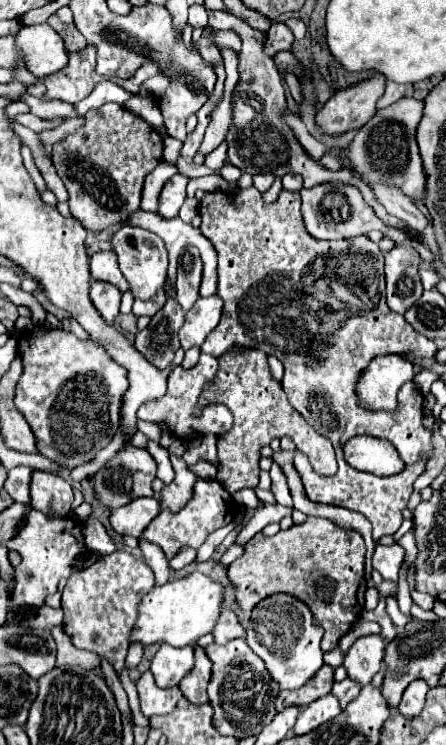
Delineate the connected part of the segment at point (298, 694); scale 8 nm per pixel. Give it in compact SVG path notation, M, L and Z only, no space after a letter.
M323 664L323 668L299 690L281 690L277 696L277 702L275 702L277 712L281 712L283 708L287 708L291 704L297 704L297 706L311 704L313 700L329 694L333 688L333 672L335 672L333 666Z

